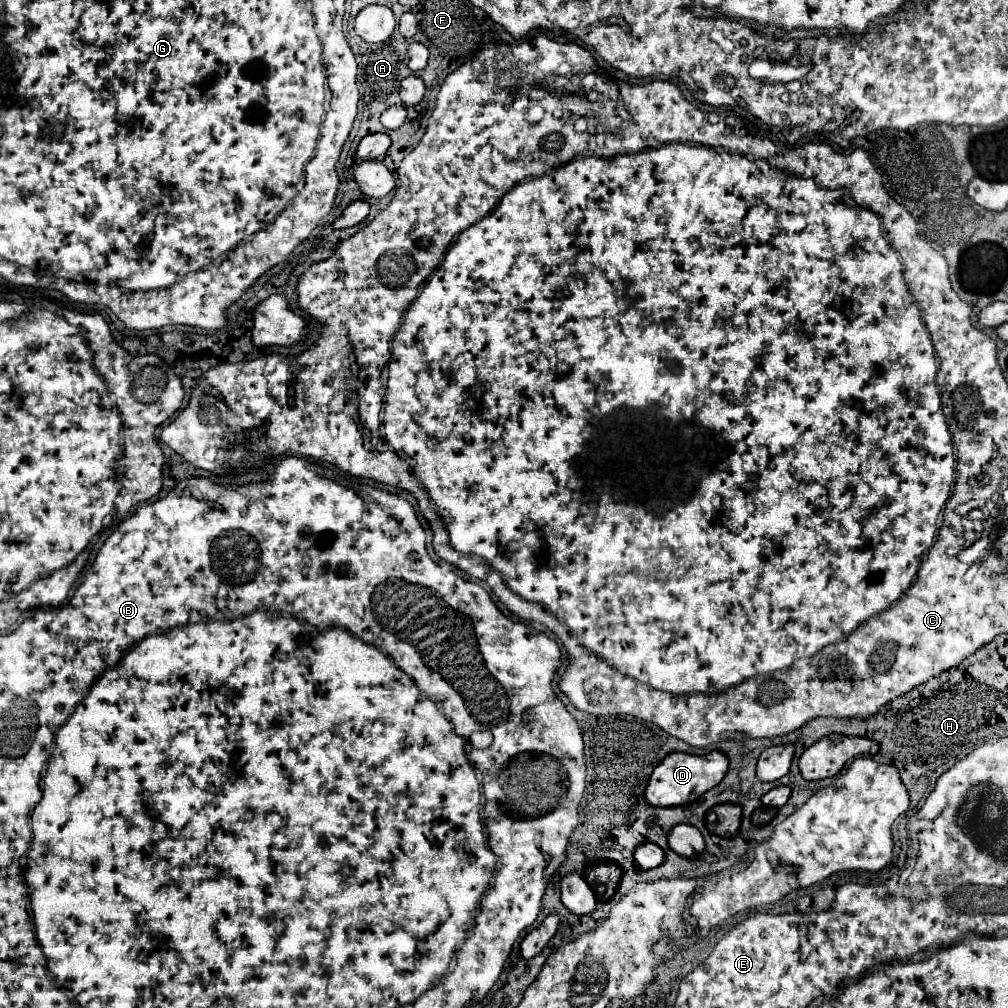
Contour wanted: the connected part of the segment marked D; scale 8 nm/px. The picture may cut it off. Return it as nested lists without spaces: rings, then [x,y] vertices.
[[[711,751],[707,755],[687,755],[687,753],[671,753],[667,755],[653,771],[645,797],[651,805],[657,807],[671,807],[671,805],[685,805],[701,797],[705,791],[713,789],[721,783],[729,769],[729,759],[721,751]]]

